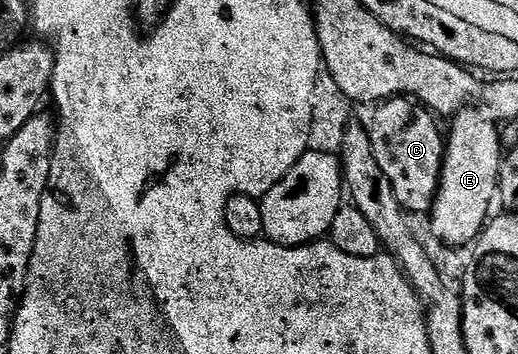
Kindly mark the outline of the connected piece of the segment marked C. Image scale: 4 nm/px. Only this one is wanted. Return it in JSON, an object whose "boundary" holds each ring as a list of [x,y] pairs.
{"boundary":[[[412,96],[385,98],[373,110],[376,111],[372,114],[372,123],[367,123],[366,129],[378,165],[382,167],[382,172],[386,172],[386,180],[390,180],[390,188],[394,188],[394,196],[398,196],[405,211],[413,215],[414,213],[427,215],[436,200],[436,189],[440,186],[440,170],[444,166],[446,138],[442,130],[440,134],[440,126],[436,123],[437,115]]]}

